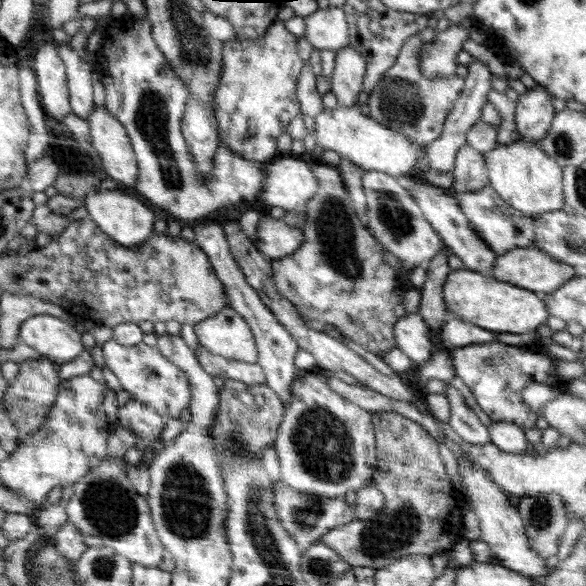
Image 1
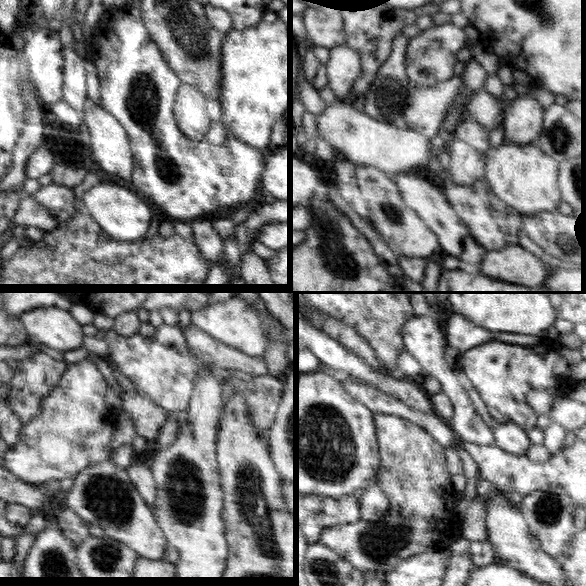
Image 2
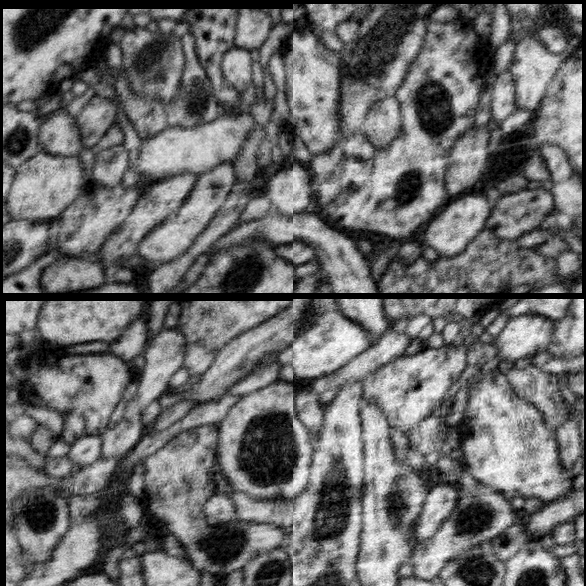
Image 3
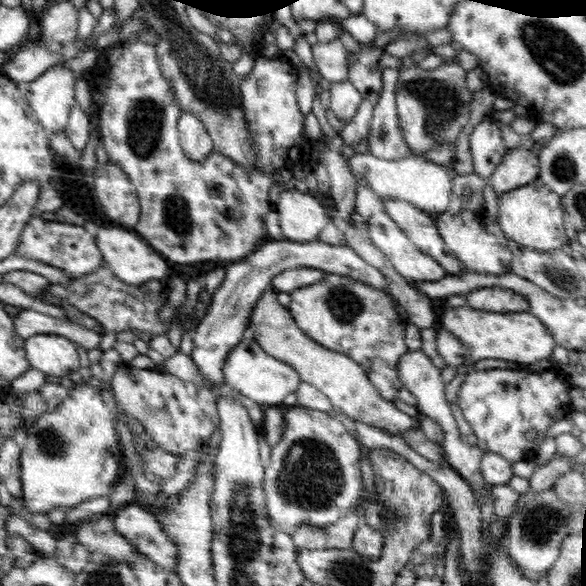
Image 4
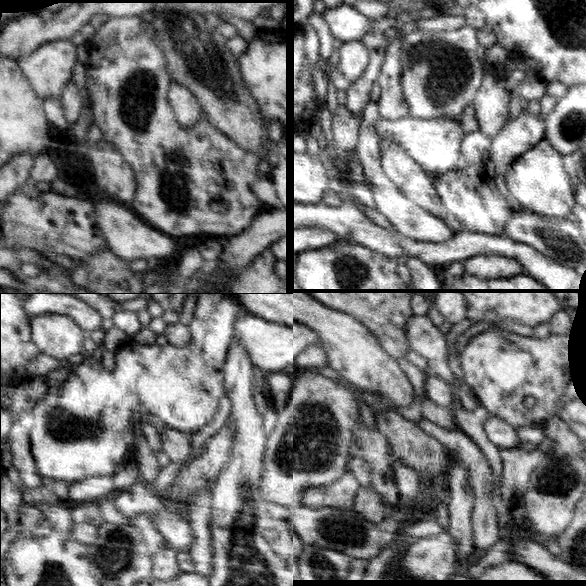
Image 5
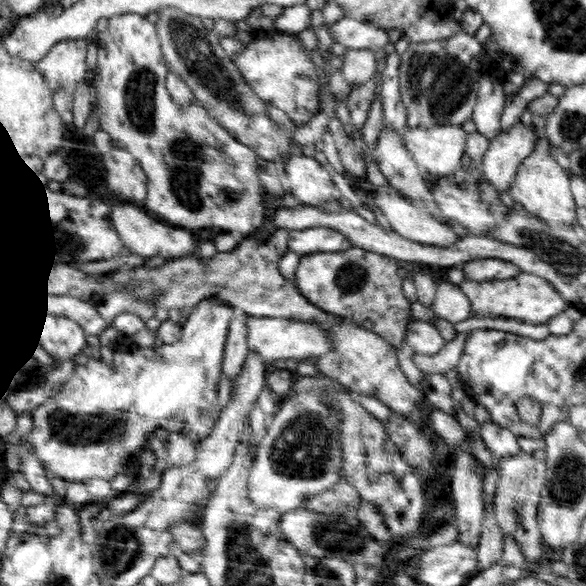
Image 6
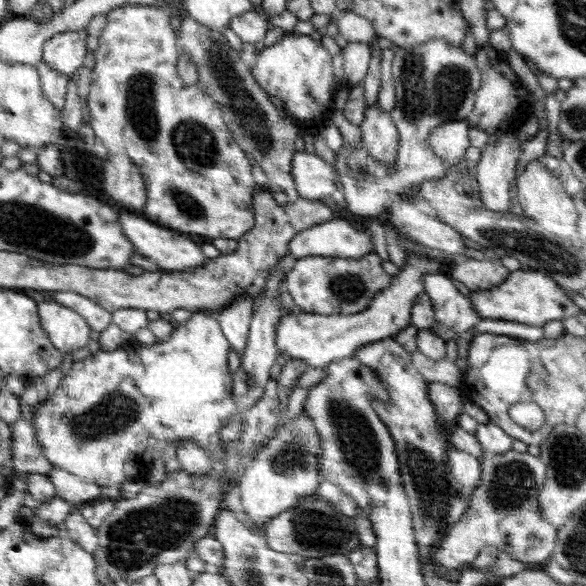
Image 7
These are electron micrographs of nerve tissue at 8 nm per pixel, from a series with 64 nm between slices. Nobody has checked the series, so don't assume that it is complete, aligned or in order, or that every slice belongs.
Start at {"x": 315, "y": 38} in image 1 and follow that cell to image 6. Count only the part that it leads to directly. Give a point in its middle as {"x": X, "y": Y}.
{"x": 357, "y": 35}

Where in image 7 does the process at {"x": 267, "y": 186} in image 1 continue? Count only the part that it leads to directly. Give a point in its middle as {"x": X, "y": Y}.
{"x": 314, "y": 178}

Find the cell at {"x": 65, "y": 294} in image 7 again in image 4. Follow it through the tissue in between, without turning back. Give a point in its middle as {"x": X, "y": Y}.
{"x": 29, "y": 323}

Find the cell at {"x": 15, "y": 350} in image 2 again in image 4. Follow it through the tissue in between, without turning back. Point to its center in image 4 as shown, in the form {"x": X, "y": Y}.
{"x": 33, "y": 380}

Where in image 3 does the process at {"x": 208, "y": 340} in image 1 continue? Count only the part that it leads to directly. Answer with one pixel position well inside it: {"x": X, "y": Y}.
{"x": 331, "y": 342}

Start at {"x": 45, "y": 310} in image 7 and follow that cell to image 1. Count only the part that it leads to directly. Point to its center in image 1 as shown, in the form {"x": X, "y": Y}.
{"x": 49, "y": 336}

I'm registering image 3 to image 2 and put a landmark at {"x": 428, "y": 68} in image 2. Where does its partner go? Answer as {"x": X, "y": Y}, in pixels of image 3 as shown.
{"x": 157, "y": 72}

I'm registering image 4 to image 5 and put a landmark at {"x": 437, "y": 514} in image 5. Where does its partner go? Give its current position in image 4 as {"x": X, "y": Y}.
{"x": 431, "y": 554}

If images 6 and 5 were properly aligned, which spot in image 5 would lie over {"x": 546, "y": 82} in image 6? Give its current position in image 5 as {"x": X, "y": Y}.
{"x": 552, "y": 78}

